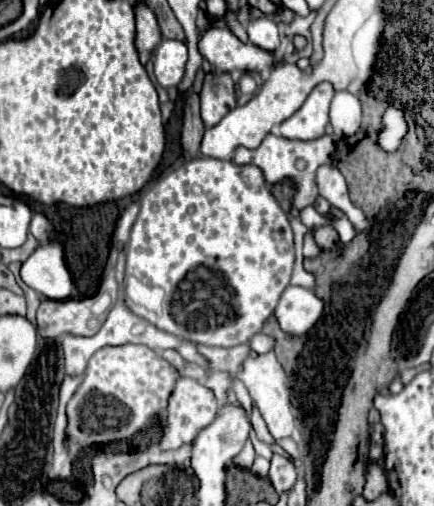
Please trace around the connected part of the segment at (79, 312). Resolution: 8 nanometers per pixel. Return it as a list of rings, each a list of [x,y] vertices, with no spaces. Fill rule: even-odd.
[[[111,271],[103,277],[103,283],[101,283],[95,297],[89,297],[89,299],[83,299],[83,301],[75,301],[75,299],[51,301],[51,299],[45,299],[45,301],[41,301],[39,311],[37,311],[37,331],[43,337],[59,337],[61,333],[79,335],[79,337],[95,335],[101,329],[101,325],[105,323],[107,313],[115,305],[117,291],[119,291],[119,287],[117,287],[117,281],[115,281],[115,273]]]

